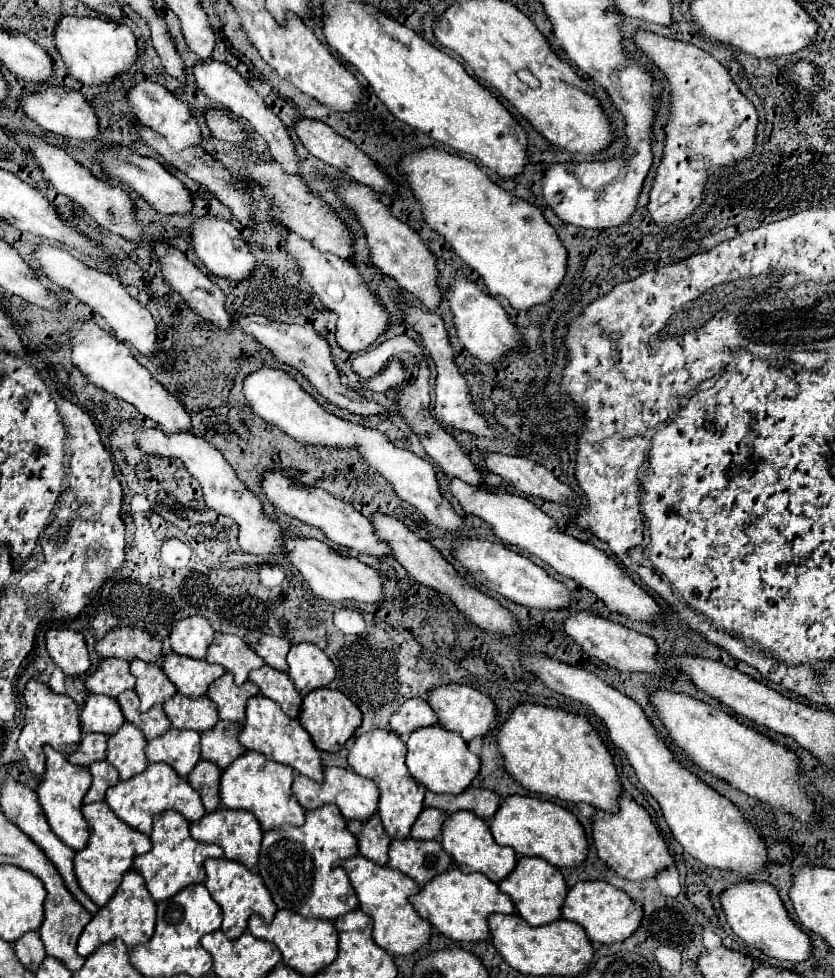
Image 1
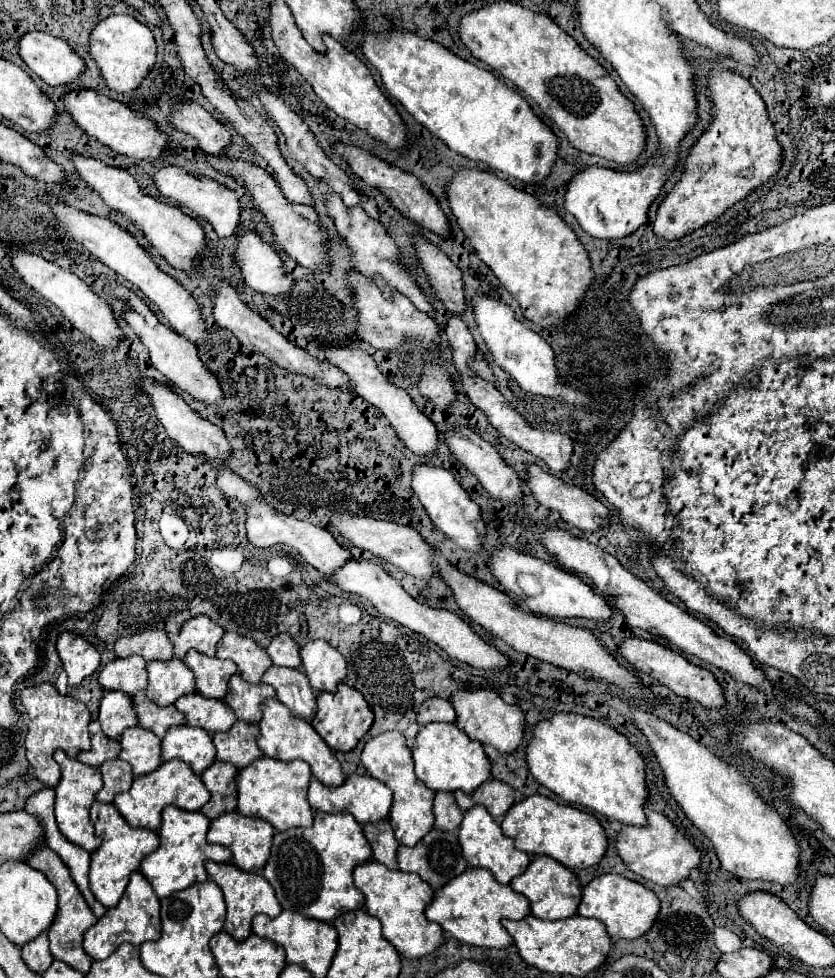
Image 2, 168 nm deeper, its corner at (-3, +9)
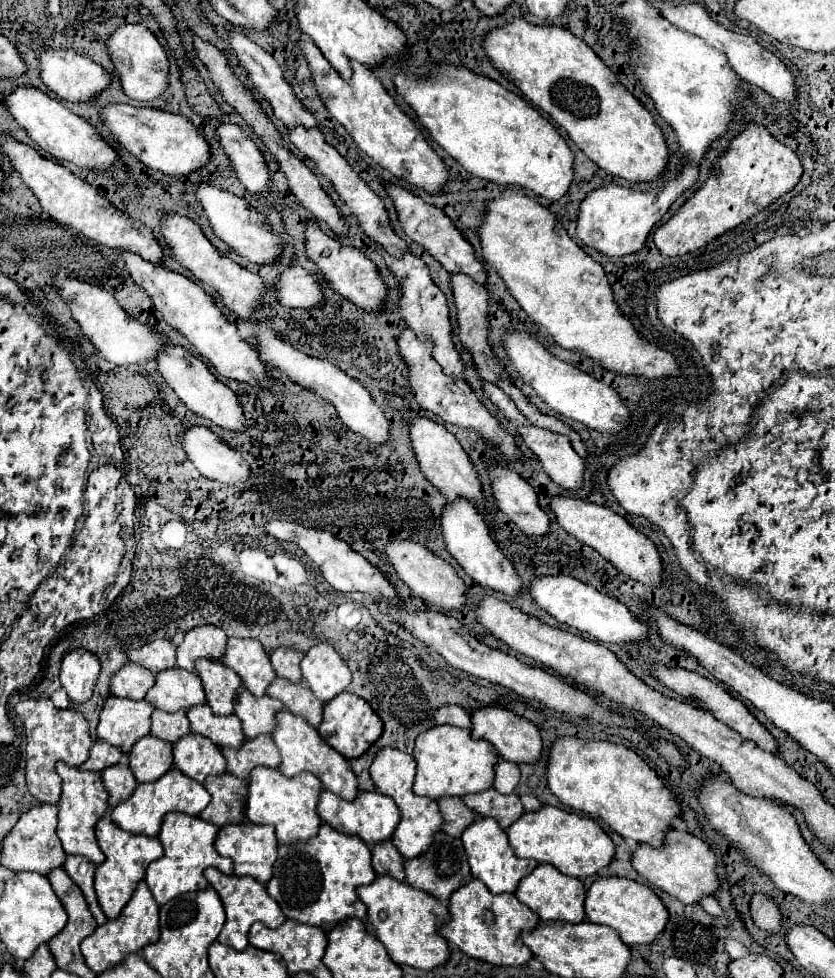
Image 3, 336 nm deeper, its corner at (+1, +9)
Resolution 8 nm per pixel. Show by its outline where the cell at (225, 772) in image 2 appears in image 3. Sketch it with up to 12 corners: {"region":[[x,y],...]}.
{"region":[[209,776],[201,818],[223,828],[241,824],[247,780]]}

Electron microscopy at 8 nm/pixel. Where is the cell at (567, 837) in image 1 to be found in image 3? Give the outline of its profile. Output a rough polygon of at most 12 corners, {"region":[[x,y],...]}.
{"region":[[555,806],[507,834],[519,858],[581,880],[615,856],[595,820]]}

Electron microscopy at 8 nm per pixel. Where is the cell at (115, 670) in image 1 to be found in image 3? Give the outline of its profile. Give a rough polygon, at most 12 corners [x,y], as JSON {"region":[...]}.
{"region":[[129,662],[111,680],[111,694],[143,700],[155,674]]}

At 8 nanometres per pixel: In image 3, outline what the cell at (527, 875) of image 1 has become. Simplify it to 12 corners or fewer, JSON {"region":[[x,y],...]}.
{"region":[[539,864],[515,896],[541,920],[583,922],[583,882]]}

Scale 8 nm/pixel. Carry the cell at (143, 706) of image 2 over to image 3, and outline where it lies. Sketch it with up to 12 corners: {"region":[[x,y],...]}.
{"region":[[155,710],[151,734],[175,744],[191,734],[185,710]]}

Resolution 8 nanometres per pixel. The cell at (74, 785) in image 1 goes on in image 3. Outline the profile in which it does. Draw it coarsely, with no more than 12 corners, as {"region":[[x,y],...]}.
{"region":[[57,764],[57,836],[67,854],[105,860],[95,824],[109,810],[99,772]]}

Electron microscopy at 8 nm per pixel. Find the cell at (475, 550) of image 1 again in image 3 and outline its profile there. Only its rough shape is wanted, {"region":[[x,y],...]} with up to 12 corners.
{"region":[[539,576],[533,600],[609,644],[641,644],[649,624],[571,576]]}

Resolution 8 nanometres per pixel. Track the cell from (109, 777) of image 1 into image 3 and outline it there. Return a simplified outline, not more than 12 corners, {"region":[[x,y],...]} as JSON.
{"region":[[123,764],[101,772],[115,808],[137,788],[133,772]]}

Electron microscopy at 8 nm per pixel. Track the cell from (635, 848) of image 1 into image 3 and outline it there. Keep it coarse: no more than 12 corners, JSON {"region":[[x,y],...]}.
{"region":[[679,830],[633,868],[683,904],[721,888],[715,852]]}

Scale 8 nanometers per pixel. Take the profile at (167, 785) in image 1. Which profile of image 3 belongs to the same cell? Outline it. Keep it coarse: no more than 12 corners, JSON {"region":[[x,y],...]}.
{"region":[[171,768],[113,808],[125,832],[157,836],[167,812],[199,816],[211,796]]}

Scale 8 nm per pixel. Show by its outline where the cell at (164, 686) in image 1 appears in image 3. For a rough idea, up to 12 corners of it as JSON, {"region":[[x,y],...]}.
{"region":[[183,668],[157,674],[145,700],[177,712],[205,704],[201,678]]}

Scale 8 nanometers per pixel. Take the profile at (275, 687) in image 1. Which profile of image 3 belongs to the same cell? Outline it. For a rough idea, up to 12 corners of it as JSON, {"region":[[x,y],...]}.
{"region":[[275,678],[267,692],[313,728],[323,720],[323,704],[303,684]]}

